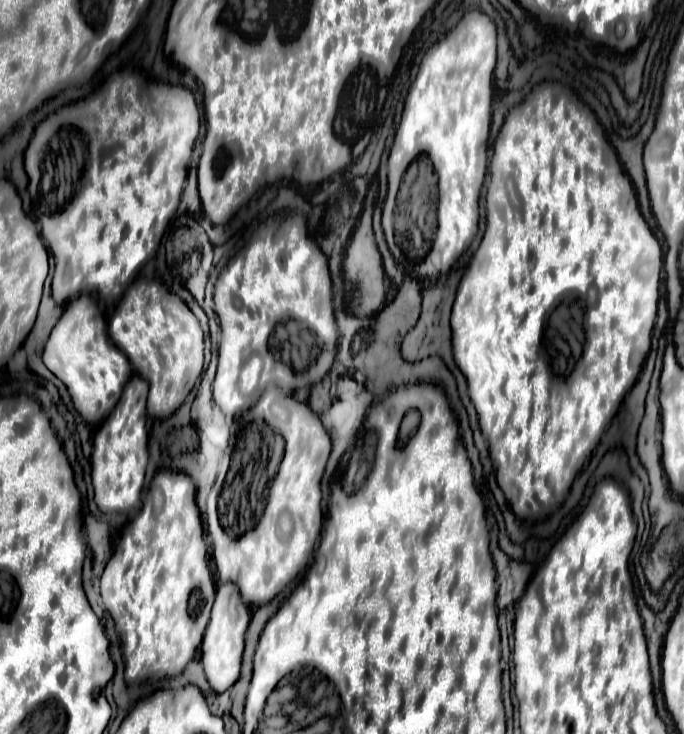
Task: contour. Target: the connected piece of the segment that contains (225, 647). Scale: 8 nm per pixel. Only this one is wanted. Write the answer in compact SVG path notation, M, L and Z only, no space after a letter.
M217 584L217 596L211 610L211 622L207 626L207 634L201 648L201 662L205 668L207 682L217 694L229 690L239 680L241 656L245 648L245 632L247 632L249 620L251 620L251 610L243 606L243 600L239 598L239 590L235 590L235 586Z

